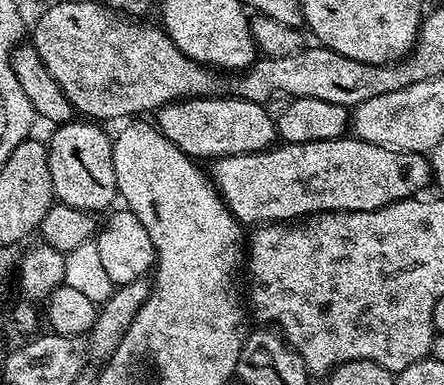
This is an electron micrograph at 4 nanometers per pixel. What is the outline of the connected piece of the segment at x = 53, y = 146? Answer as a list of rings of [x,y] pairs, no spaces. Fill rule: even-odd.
[[[92,120],[61,122],[53,129],[56,131],[53,132],[52,139],[47,139],[50,180],[54,184],[56,202],[64,202],[70,208],[78,208],[85,212],[101,212],[100,210],[104,209],[104,211],[107,211],[113,205],[113,203],[111,204],[112,201],[117,201],[118,191],[116,189],[116,177],[114,176],[112,138],[100,126],[103,125]]]

